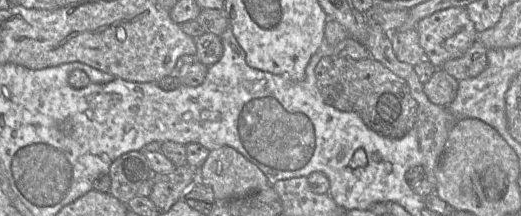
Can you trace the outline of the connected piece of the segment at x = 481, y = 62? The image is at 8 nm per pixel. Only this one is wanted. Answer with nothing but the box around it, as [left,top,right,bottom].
[441,41,488,81]

